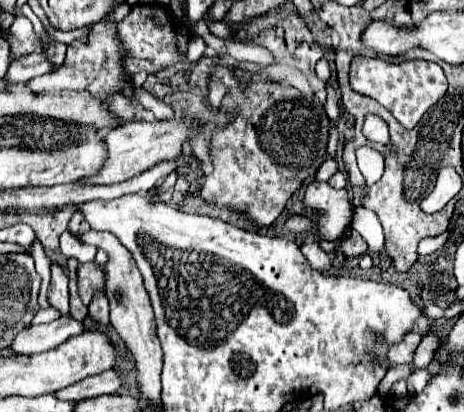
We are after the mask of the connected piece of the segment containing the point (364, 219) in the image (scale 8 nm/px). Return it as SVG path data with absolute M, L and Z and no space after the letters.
M357 206L353 210L353 220L351 220L351 228L357 230L369 244L369 250L373 250L375 254L381 252L383 248L383 230L381 230L381 224L377 220L377 216L363 208L363 206Z

